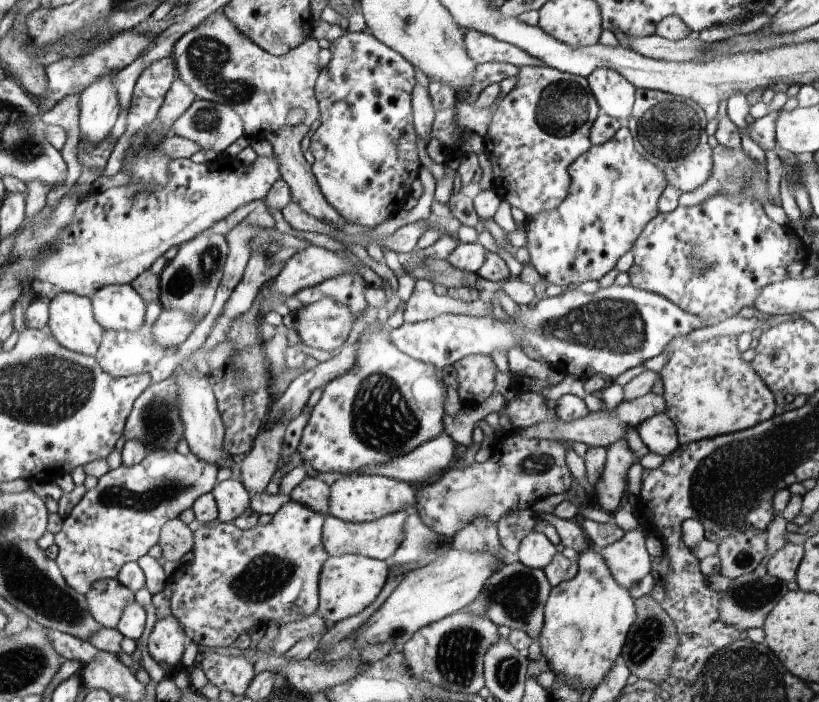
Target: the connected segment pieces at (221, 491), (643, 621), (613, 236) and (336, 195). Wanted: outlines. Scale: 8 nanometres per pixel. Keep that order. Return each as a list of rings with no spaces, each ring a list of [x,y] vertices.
[[[230,478],[216,483],[211,492],[218,502],[220,523],[233,522],[246,508],[251,508],[251,494],[238,480]]]
[[[650,595],[635,600],[637,612],[636,622],[632,624],[623,646],[622,660],[631,670],[631,674],[640,679],[651,680],[662,685],[664,678],[668,676],[670,664],[674,662],[674,652],[678,646],[678,634],[674,628],[672,618],[666,614],[663,605],[657,602]]]
[[[620,128],[607,143],[592,145],[579,159],[571,164],[571,191],[567,199],[554,210],[542,211],[527,217],[527,248],[529,263],[552,283],[563,287],[577,287],[584,282],[594,282],[616,268],[618,260],[626,254],[639,238],[643,228],[658,215],[659,198],[667,188],[667,177],[635,148],[635,136],[629,128]]]
[[[346,31],[338,40],[334,40],[329,46],[332,53],[330,62],[324,70],[320,71],[319,82],[316,84],[316,100],[320,103],[320,126],[311,137],[310,150],[314,156],[312,172],[315,173],[315,178],[319,183],[322,192],[326,195],[326,200],[334,206],[339,213],[342,213],[352,224],[358,224],[368,232],[374,229],[380,222],[392,217],[398,210],[404,208],[406,200],[411,194],[412,183],[419,178],[420,160],[418,158],[416,140],[417,133],[415,132],[415,116],[412,112],[411,100],[413,88],[416,88],[416,68],[407,61],[399,52],[390,48],[388,45],[376,40],[372,34],[366,34],[363,31],[351,32]]]

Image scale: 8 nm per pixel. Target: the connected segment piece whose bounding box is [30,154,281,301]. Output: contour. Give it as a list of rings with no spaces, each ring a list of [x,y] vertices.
[[[227,154],[205,164],[171,159],[168,168],[165,188],[154,187],[148,194],[145,189],[130,202],[130,210],[120,210],[116,205],[118,188],[87,194],[72,222],[62,230],[57,250],[48,252],[36,266],[30,279],[36,298],[51,301],[62,292],[91,298],[100,287],[130,284],[164,252],[194,239],[240,206],[265,197],[273,182],[281,178],[276,155],[258,156],[251,165]]]

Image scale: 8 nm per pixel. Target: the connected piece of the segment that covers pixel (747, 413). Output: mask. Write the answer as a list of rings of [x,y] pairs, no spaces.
[[[686,335],[676,336],[666,351],[670,360],[659,374],[668,404],[665,413],[676,424],[680,445],[740,432],[774,416],[774,394],[751,364],[740,358],[736,338],[721,336],[694,345]]]

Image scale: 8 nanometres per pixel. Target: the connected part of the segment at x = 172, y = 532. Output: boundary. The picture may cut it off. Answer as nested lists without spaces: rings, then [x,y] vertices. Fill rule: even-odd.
[[[176,517],[163,527],[159,545],[166,560],[178,562],[184,554],[192,550],[192,546],[195,546],[194,541],[192,530],[184,524],[183,520]]]

